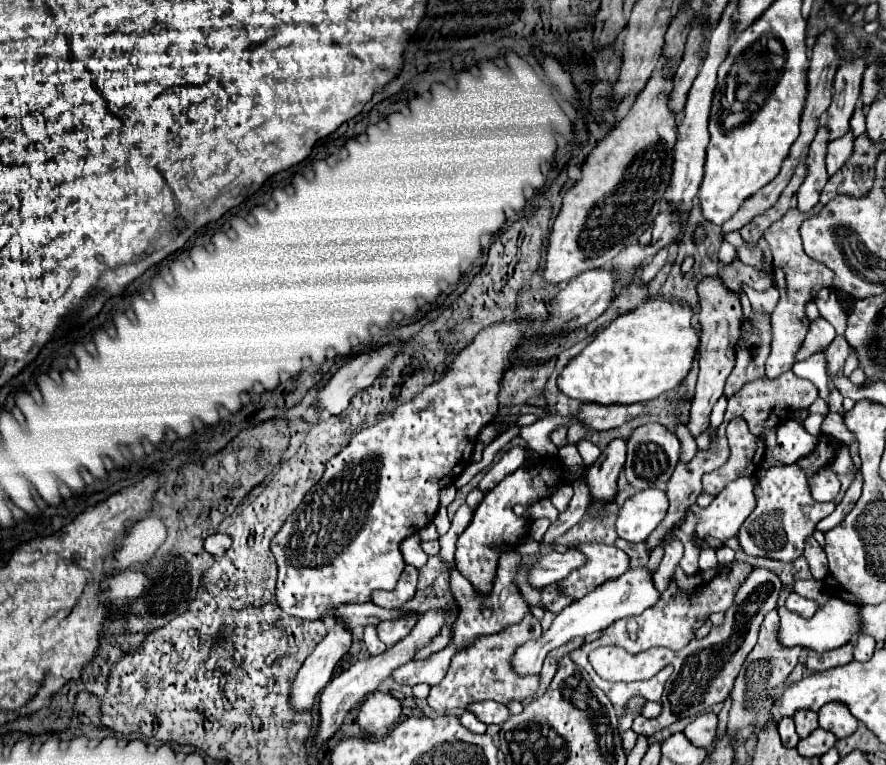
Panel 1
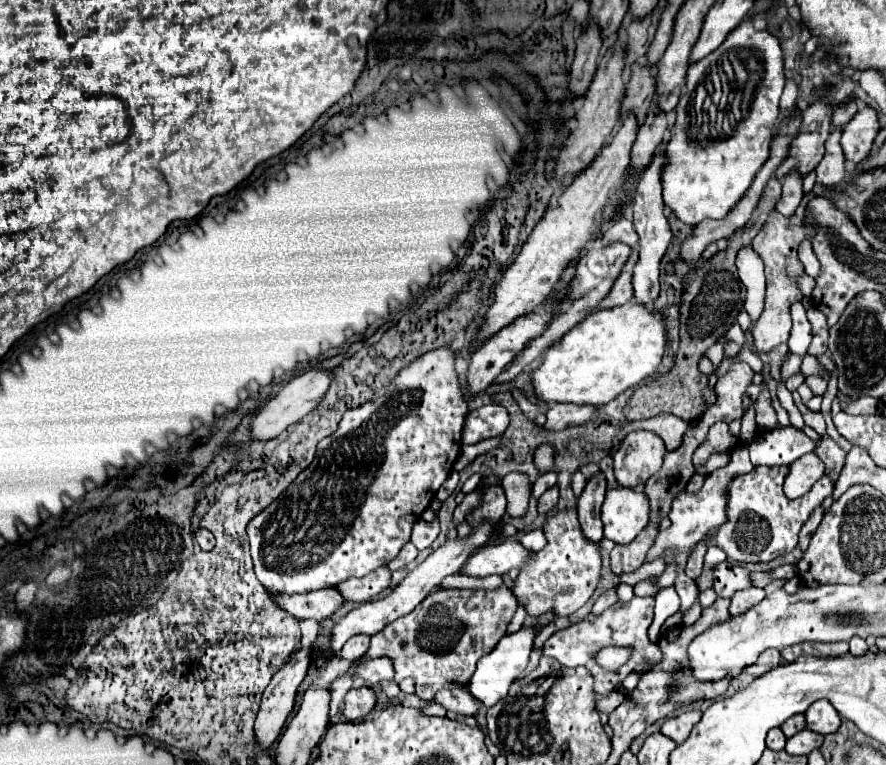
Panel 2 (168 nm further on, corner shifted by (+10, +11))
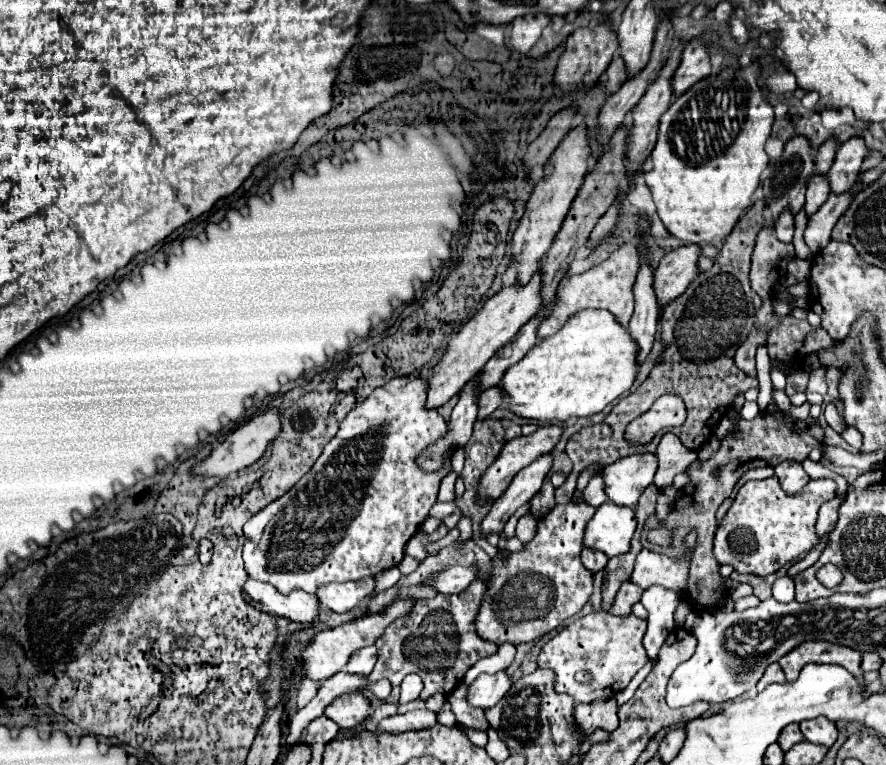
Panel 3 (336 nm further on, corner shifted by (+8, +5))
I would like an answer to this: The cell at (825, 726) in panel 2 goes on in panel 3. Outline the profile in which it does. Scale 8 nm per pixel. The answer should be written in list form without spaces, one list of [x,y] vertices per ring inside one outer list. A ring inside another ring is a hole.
[[[820,716],[820,718],[812,718],[812,720],[804,720],[800,722],[800,730],[804,734],[804,738],[808,742],[814,742],[814,744],[824,744],[824,746],[832,746],[838,738],[838,732],[836,732],[836,724],[830,722],[828,718]]]

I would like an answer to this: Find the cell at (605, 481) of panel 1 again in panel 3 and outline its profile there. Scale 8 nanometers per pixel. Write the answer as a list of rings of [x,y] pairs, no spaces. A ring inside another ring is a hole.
[[[582,548],[582,564],[590,570],[590,572],[598,572],[606,566],[608,556],[604,556],[604,552],[596,552],[594,548]]]

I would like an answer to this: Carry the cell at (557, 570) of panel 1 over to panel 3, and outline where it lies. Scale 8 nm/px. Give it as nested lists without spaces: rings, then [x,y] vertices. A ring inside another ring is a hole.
[[[452,566],[436,576],[430,576],[426,584],[434,586],[440,594],[458,594],[464,588],[468,588],[468,584],[476,580],[476,576],[478,576],[476,566]]]

